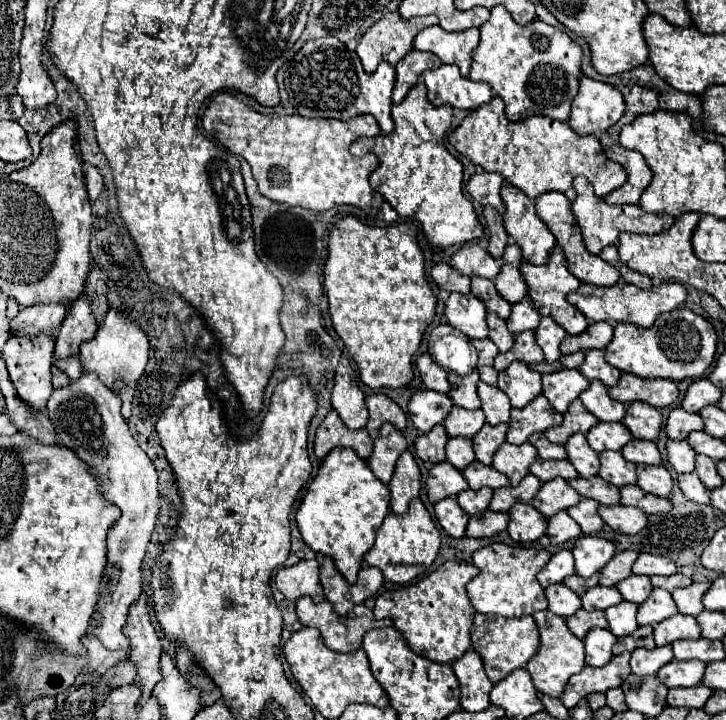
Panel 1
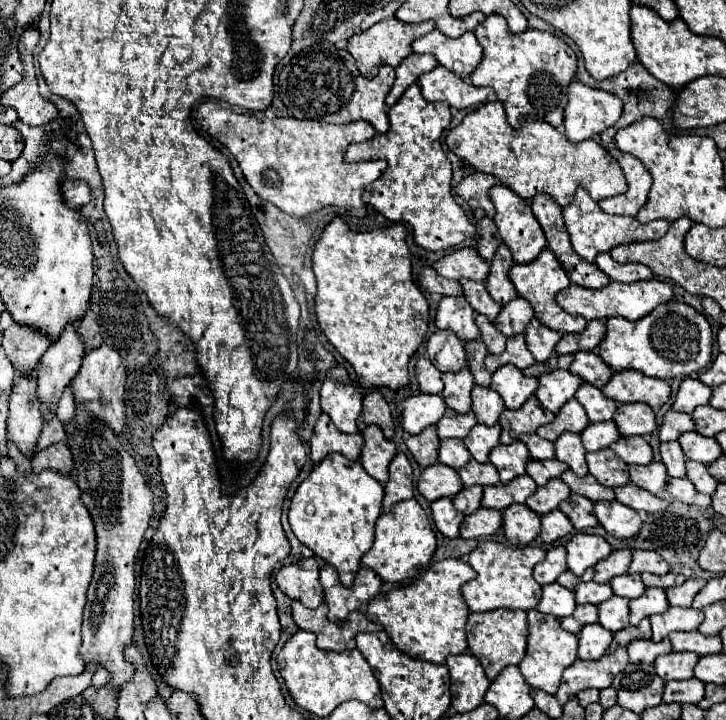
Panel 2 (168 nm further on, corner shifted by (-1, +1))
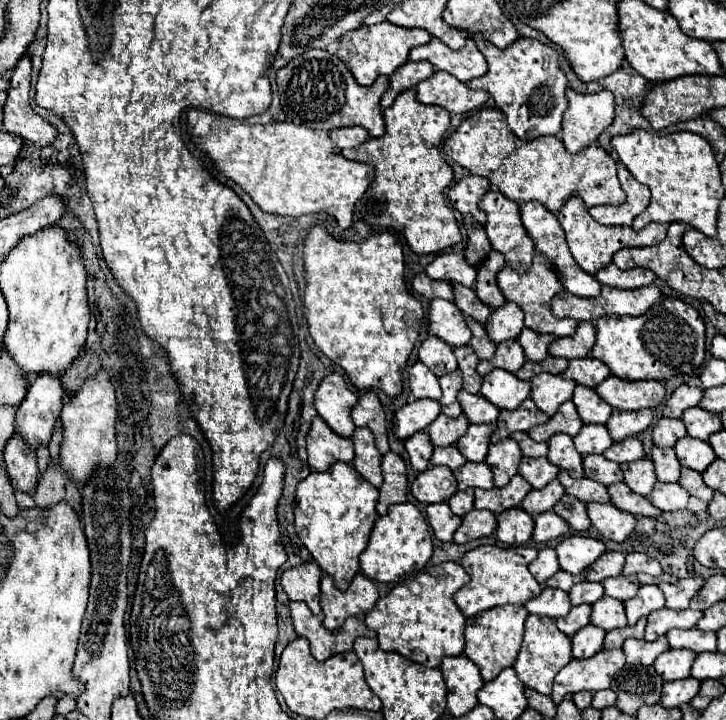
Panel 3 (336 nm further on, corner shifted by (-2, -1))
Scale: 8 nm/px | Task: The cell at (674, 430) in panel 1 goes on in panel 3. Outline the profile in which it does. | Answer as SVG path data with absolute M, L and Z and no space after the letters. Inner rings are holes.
M661 418L653 428L653 442L659 448L667 448L667 446L673 446L685 434L687 434L687 428L681 418Z

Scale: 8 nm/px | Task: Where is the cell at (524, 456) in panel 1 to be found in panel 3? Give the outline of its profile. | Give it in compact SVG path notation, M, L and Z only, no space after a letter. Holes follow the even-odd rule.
M511 438L501 440L501 442L489 446L489 454L487 454L487 460L485 462L493 470L495 486L505 486L519 472L521 458L523 458L521 448Z

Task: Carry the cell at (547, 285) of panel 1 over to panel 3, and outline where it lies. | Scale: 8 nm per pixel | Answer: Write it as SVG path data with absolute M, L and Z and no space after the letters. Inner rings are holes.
M541 252L535 254L533 258L533 266L529 268L529 272L515 272L511 270L509 266L505 266L499 274L497 274L497 284L499 288L503 290L505 298L509 302L515 302L523 312L525 312L525 326L535 330L535 332L541 332L541 334L553 334L557 338L561 336L571 336L575 330L577 330L577 320L571 320L571 318L557 318L553 316L551 312L551 298L555 294L559 294L563 290L563 284L561 280L557 278L551 262L547 260L547 256L543 256Z

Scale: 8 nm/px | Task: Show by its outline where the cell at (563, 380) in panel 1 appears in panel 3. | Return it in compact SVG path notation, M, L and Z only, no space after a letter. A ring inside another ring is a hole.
M535 374L535 378L531 378L531 400L537 404L539 410L553 416L563 402L573 398L575 386L577 384L573 380L565 380L563 376Z

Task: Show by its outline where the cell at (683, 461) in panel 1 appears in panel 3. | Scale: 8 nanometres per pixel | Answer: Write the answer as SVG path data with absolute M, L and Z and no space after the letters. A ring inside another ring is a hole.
M653 448L651 458L655 462L655 472L661 482L679 482L681 464L673 448Z

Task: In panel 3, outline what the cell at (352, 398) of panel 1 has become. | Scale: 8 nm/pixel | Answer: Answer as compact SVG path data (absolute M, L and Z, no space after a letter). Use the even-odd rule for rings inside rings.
M337 372L327 374L315 392L315 408L319 416L333 428L335 434L343 438L351 438L355 432L351 410L357 400L359 396L349 390L347 380Z

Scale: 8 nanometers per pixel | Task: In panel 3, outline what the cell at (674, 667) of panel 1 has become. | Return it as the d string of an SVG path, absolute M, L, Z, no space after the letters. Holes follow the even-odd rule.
M667 650L661 656L657 656L655 660L655 670L659 672L659 676L669 682L669 680L681 680L681 678L689 678L691 676L691 666L695 662L697 654L691 650Z

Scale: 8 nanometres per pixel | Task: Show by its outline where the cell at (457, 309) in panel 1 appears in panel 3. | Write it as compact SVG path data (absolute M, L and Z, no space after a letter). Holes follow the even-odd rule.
M435 298L431 302L429 332L455 348L465 346L471 340L471 330L465 324L463 312L457 308L457 304L443 298Z

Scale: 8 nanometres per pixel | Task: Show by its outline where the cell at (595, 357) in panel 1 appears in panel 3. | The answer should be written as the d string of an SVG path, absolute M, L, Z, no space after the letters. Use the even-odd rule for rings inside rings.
M587 356L587 358L571 360L569 368L561 376L563 378L571 378L577 384L583 384L587 388L597 388L609 374L611 374L611 370L607 368L607 364Z

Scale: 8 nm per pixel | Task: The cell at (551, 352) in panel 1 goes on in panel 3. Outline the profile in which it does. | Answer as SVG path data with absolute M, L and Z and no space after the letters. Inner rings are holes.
M523 328L517 340L523 346L525 356L529 360L533 360L533 362L539 362L539 360L543 360L549 354L549 344L555 338L553 336L547 336L547 334L539 334L539 332L531 330L531 328Z

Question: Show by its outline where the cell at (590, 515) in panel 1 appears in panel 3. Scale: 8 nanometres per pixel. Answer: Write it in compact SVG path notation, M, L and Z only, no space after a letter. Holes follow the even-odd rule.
M565 494L565 496L555 504L553 510L555 510L573 530L577 530L577 532L583 532L583 530L587 530L587 528L591 526L589 516L587 516L587 512L585 512L585 504L583 504L581 500L577 500L575 496Z

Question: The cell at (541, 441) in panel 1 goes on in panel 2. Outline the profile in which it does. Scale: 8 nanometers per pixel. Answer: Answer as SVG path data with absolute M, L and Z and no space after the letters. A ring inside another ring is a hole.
M522 434L520 438L528 450L530 450L530 456L534 460L546 460L546 458L554 458L554 444L548 442L548 440L542 440L538 434Z

